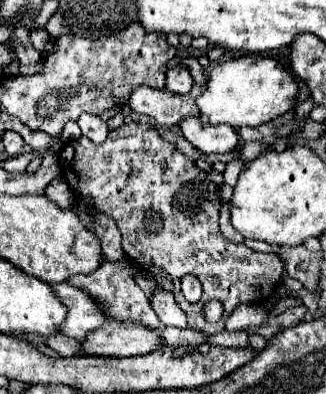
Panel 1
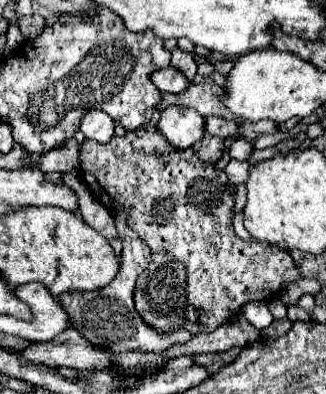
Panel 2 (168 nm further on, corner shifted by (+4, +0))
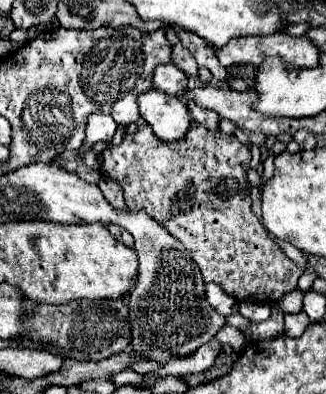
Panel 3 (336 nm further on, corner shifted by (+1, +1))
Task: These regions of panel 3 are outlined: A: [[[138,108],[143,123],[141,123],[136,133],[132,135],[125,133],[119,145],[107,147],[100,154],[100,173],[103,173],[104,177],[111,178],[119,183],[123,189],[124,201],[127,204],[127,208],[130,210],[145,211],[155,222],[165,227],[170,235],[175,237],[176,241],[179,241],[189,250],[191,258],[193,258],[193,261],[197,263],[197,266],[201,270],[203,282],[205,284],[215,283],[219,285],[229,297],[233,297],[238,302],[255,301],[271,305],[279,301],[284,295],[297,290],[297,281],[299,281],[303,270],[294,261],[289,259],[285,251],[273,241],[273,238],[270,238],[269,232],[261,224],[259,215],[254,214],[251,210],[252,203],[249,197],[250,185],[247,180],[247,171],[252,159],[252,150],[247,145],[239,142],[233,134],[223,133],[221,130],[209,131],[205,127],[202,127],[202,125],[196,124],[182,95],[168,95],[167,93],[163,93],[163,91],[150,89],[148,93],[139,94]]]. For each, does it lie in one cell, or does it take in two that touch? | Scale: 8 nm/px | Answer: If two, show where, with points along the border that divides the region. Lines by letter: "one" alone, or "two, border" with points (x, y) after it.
A: two, border (143, 123), (147, 123), (151, 131), (164, 141), (181, 140), (195, 123)

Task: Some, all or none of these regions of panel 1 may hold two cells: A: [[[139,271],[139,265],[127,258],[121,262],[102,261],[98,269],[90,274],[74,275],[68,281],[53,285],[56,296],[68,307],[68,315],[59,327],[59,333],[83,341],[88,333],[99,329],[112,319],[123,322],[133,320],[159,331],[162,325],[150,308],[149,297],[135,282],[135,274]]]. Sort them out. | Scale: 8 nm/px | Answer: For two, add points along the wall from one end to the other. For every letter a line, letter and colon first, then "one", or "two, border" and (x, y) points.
A: two, border (66, 281), (86, 290), (103, 306), (112, 318)

